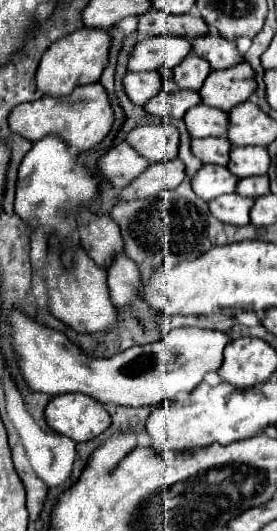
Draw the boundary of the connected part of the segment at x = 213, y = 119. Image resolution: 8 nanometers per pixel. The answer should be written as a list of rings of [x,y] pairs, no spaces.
[[[195,105],[185,113],[185,125],[193,139],[199,137],[221,137],[227,131],[227,113],[211,109],[207,105]]]

